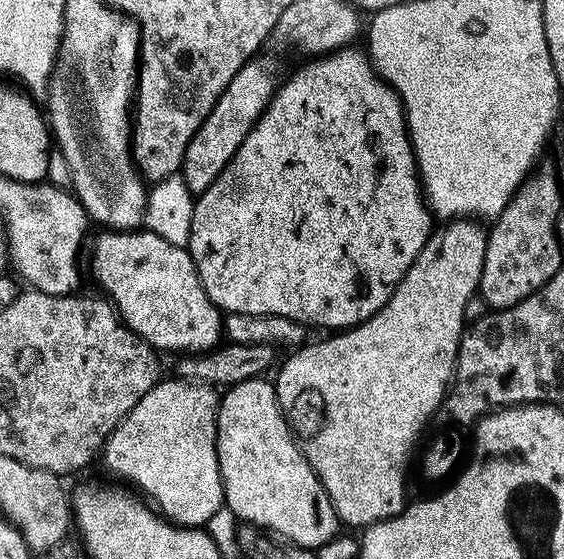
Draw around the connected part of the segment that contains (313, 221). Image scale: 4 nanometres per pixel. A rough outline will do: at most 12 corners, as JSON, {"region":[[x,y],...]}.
{"region":[[366,50],[282,80],[196,198],[225,313],[344,331],[435,221]]}

